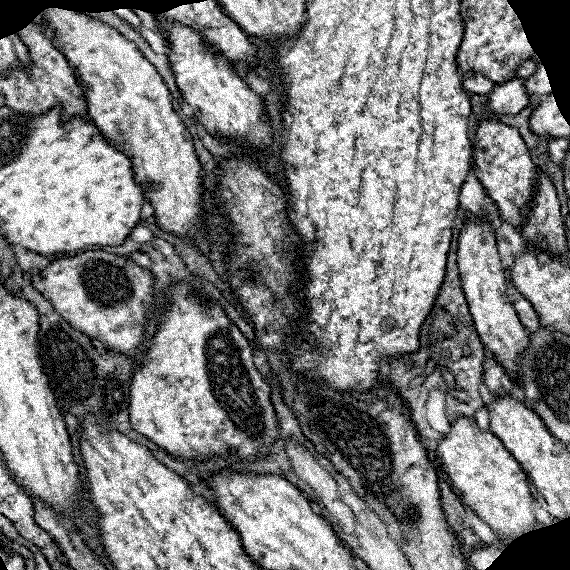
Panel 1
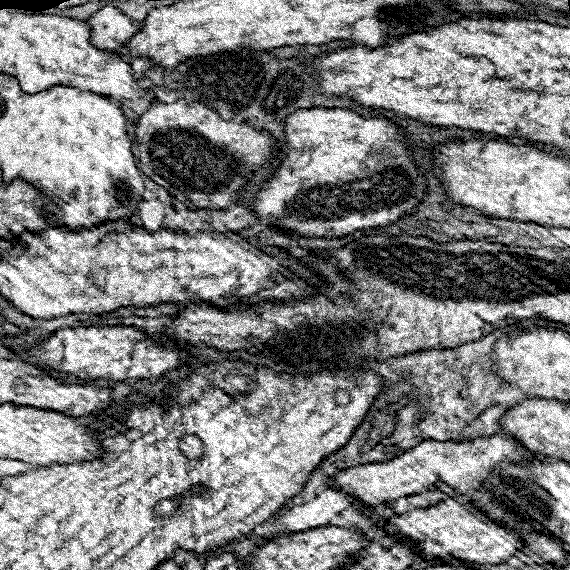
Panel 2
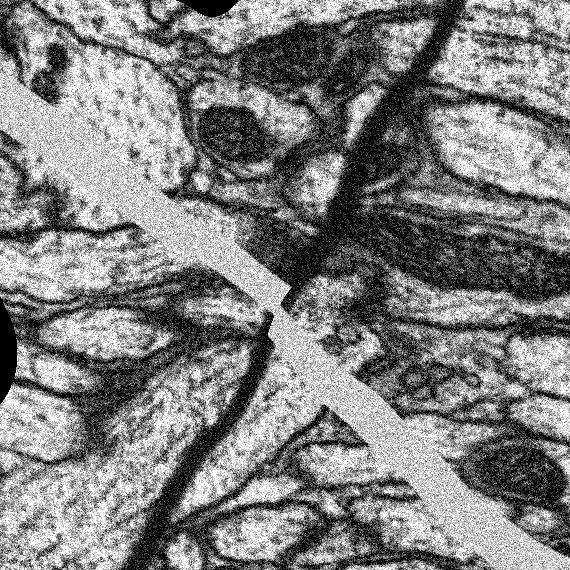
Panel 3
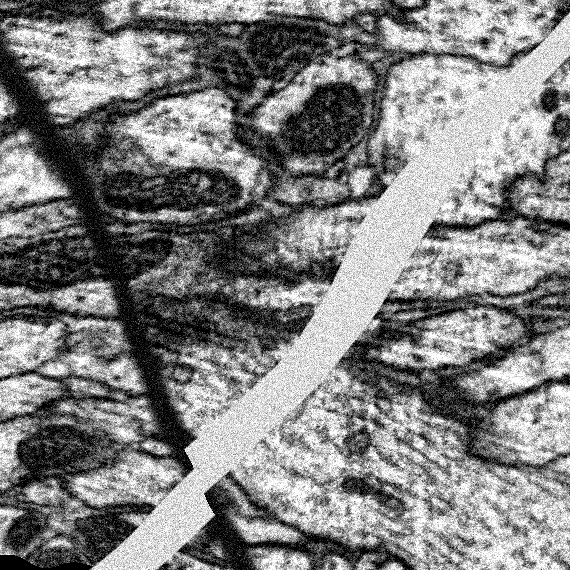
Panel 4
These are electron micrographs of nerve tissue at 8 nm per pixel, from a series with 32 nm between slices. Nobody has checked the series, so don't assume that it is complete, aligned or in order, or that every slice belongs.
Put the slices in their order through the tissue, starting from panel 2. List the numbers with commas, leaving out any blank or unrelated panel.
2, 4, 3, 1

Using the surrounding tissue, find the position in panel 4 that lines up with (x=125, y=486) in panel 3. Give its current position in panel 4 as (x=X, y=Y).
(x=458, y=488)

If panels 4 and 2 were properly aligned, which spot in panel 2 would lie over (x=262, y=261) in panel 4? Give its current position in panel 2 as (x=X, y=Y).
(x=255, y=286)

